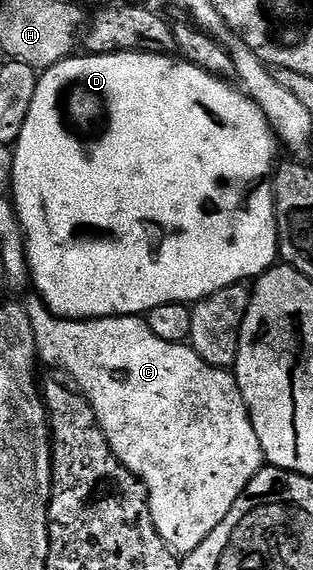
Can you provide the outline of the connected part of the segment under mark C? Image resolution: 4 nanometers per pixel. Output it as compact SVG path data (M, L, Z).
M30 294L30 297L24 300L24 307L32 322L34 351L37 359L41 363L43 360L50 368L59 368L60 371L67 372L71 376L69 379L76 385L77 391L81 392L86 401L90 403L98 419L98 425L104 430L104 438L108 438L108 446L112 450L112 454L116 454L116 458L120 458L122 465L131 474L137 476L146 487L152 522L156 526L160 538L164 538L164 542L176 554L196 550L196 546L200 546L200 542L204 542L204 538L208 538L208 534L212 534L212 530L216 530L216 526L220 526L220 522L224 522L224 518L228 518L228 510L232 510L232 506L236 506L236 498L240 498L240 494L244 494L248 482L252 482L252 478L256 478L256 474L264 467L260 438L256 438L256 430L252 426L248 406L240 394L240 386L233 371L208 366L208 362L204 362L204 358L200 358L200 354L196 354L189 343L160 342L160 338L156 338L156 334L152 334L152 330L148 330L145 319L137 316L105 316L99 320L64 320L60 316L53 316L46 309L45 302L34 294Z

